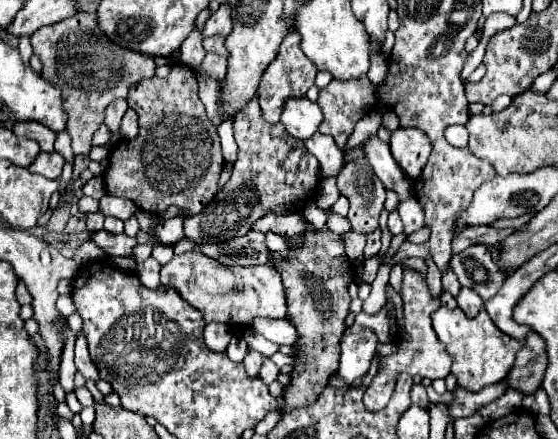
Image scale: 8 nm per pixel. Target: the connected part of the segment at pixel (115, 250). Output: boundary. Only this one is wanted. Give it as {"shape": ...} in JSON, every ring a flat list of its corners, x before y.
{"shape":[[99,231,97,235,91,235,91,241,95,241,107,255,111,257,133,257,133,247,137,245,135,237,127,237,125,233,113,235,107,231]]}

